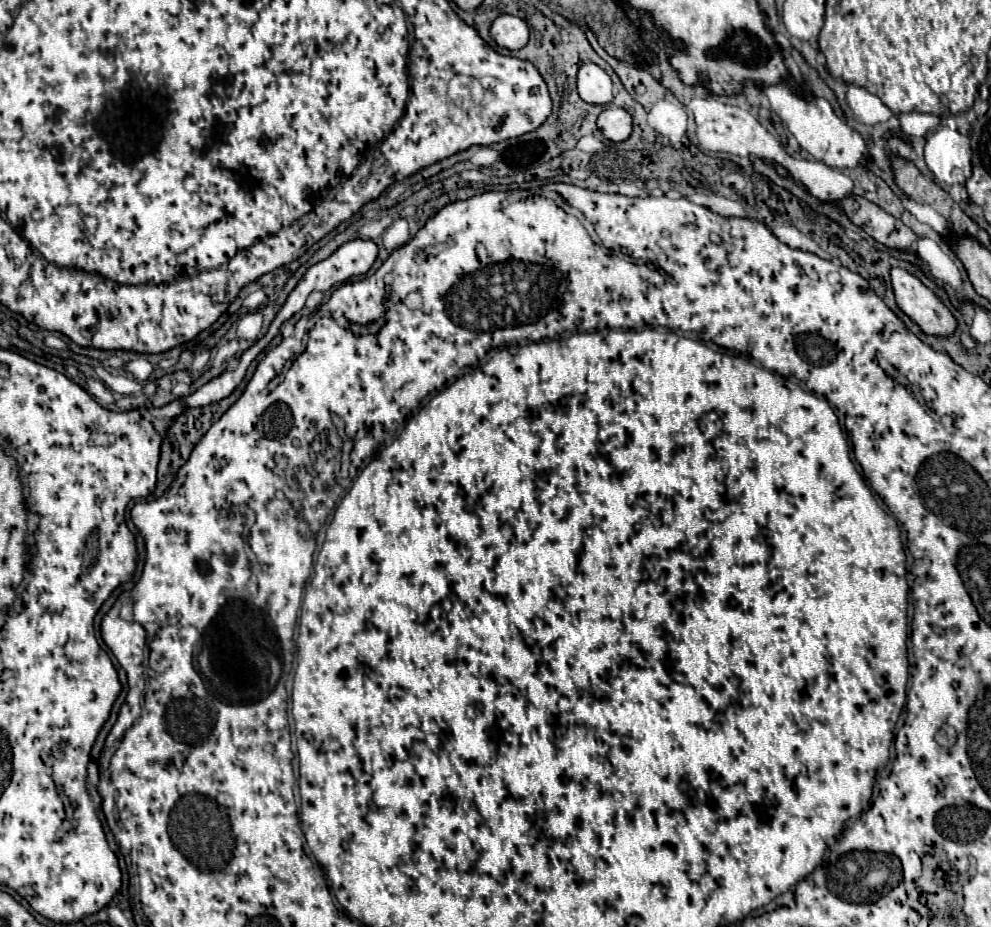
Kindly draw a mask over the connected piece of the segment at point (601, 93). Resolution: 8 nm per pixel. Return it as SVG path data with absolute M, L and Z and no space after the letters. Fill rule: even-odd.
M583 63L577 71L577 91L579 97L587 103L597 103L597 105L607 105L613 95L611 95L613 83L611 77L595 63Z

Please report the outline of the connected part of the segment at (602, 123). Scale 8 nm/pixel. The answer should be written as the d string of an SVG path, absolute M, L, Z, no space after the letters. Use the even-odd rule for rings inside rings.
M607 107L605 111L599 113L597 127L599 127L599 131L603 133L605 139L619 143L619 141L625 141L631 135L633 121L631 121L631 115L625 109Z

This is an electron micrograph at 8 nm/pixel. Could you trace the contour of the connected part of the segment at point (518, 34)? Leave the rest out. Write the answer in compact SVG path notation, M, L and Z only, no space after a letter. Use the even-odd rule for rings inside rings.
M499 15L491 23L491 37L499 47L521 49L529 41L529 27L515 15Z

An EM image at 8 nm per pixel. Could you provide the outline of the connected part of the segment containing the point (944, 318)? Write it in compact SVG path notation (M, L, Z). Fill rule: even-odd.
M893 267L891 287L895 291L899 309L907 313L927 335L947 337L955 331L955 317L943 305L943 301L921 283L919 277L911 275L901 267Z

